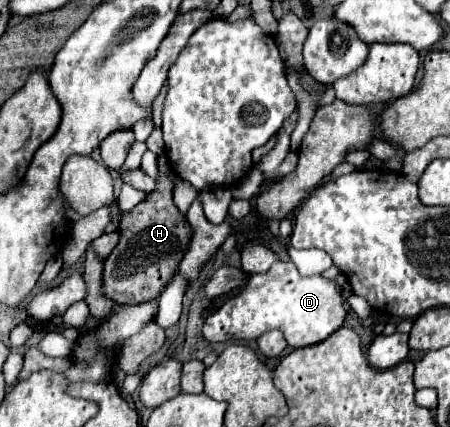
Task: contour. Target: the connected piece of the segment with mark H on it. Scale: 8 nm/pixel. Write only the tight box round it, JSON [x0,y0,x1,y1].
[104,155,192,305]

